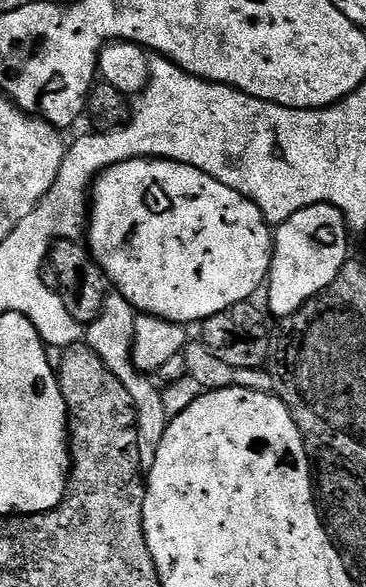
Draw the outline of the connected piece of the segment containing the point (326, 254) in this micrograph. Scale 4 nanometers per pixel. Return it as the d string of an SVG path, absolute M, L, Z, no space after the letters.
M311 205L275 226L272 271L266 282L267 312L279 319L287 319L323 289L330 287L345 261L349 260L348 237L348 221L333 205Z

